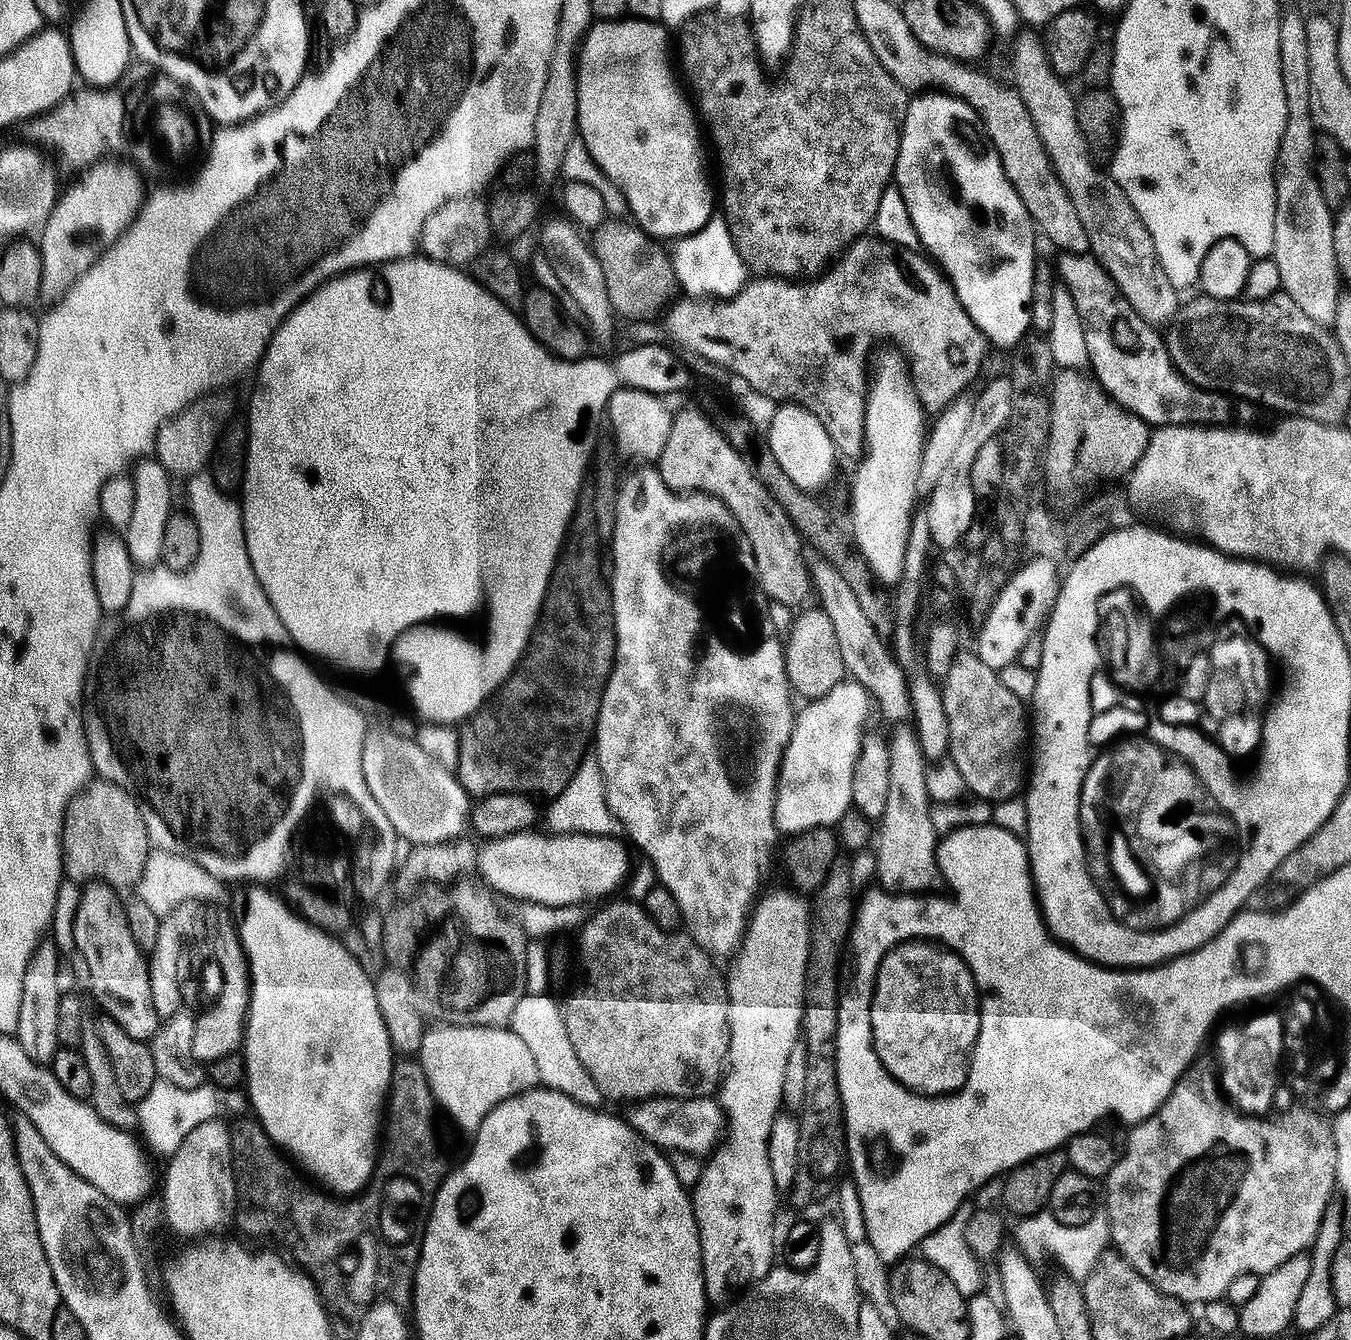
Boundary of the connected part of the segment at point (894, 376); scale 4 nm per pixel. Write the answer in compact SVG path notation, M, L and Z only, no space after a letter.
M897 351L884 353L876 364L876 373L871 373L870 383L866 388L866 399L864 402L864 454L860 457L858 463L855 465L856 477L852 480L852 536L856 539L855 547L858 549L860 555L864 557L865 562L868 563L869 569L873 576L881 585L896 586L900 581L900 575L903 570L903 559L906 558L906 546L908 538L908 528L911 526L914 507L918 502L918 495L915 490L915 482L918 479L919 462L922 458L924 442L926 437L926 413L920 405L919 398L916 397L916 390L912 387L912 378L908 371L907 363Z

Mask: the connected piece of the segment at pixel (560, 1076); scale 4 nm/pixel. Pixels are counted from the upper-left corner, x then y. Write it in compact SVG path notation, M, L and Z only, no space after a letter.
M525 994L514 1006L514 1014L510 1021L512 1032L522 1038L523 1044L531 1051L531 1056L538 1066L539 1083L545 1088L566 1094L566 1098L574 1098L587 1108L599 1109L602 1097L594 1078L582 1062L578 1062L578 1054L574 1054L574 1046L566 1034L566 1022L559 1003L551 1000L548 994Z

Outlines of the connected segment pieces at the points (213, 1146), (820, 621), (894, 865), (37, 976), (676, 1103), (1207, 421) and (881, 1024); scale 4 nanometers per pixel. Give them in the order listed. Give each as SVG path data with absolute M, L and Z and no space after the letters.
M213 1118L202 1122L202 1126L194 1126L167 1164L160 1195L166 1226L168 1224L174 1233L191 1240L215 1235L214 1232L231 1225L236 1210L236 1178L232 1174L229 1125L224 1125L220 1118Z
M813 606L813 608L808 609L807 608L808 607L805 607L803 610L800 610L800 611L805 610L805 612L800 612L797 614L796 621L793 622L792 629L790 629L788 632L788 638L786 634L786 643L784 644L784 669L786 670L786 674L788 675L788 682L793 693L801 692L801 694L804 695L804 698L807 698L808 700L817 700L820 696L826 695L827 692L829 692L830 690L834 690L834 686L838 686L839 684L841 684L842 681L845 679L846 673L844 671L844 663L842 662L842 650L838 650L838 638L834 638L834 626L830 626L830 618L826 618L826 614L824 613L823 608L819 606Z
M904 726L897 728L900 729L888 740L890 794L886 798L886 810L878 821L878 839L874 844L876 878L887 891L920 894L938 880L935 854L938 833L929 816L930 799L924 788L926 761L919 738L915 731L908 729L907 732Z
M42 940L32 952L22 978L21 1001L18 1010L18 1026L14 1033L22 1050L36 1064L49 1065L60 1049L57 1038L58 1002L61 992L58 990L58 970L60 953L52 940Z
M655 1096L649 1100L637 1100L629 1108L632 1108L626 1113L629 1126L643 1140L649 1140L655 1148L668 1152L689 1152L707 1157L721 1143L726 1128L725 1114L712 1096L692 1096L688 1100Z
M1061 253L1058 256L1058 262L1055 261L1054 268L1061 282L1061 285L1068 289L1074 304L1078 309L1078 318L1082 318L1082 330L1086 334L1086 350L1088 351L1088 362L1090 365L1091 375L1094 377L1097 384L1104 389L1105 392L1111 396L1112 401L1116 404L1121 404L1127 412L1132 412L1138 418L1142 418L1149 426L1163 426L1165 424L1195 424L1197 426L1228 426L1233 423L1232 416L1237 416L1239 423L1244 426L1251 425L1252 420L1256 416L1257 405L1253 401L1243 398L1237 399L1235 402L1233 397L1229 396L1227 392L1211 392L1209 388L1198 388L1196 385L1189 382L1189 380L1181 374L1172 364L1172 359L1168 353L1168 347L1164 344L1164 337L1153 325L1145 322L1140 315L1131 308L1130 304L1124 298L1123 294L1117 288L1113 279L1107 274L1097 259L1087 253Z
M935 942L897 944L884 955L876 971L870 1026L878 1058L898 1083L926 1096L951 1094L963 1088L972 1048L980 1033L980 992L968 964Z

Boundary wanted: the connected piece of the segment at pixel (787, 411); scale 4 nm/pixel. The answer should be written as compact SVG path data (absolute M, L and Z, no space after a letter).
M784 402L772 416L772 421L768 424L768 444L767 451L778 458L778 466L786 470L793 480L802 490L816 494L819 488L824 488L832 480L832 471L836 468L838 453L835 446L830 442L830 434L826 434L826 426L810 414L802 406L791 402Z

